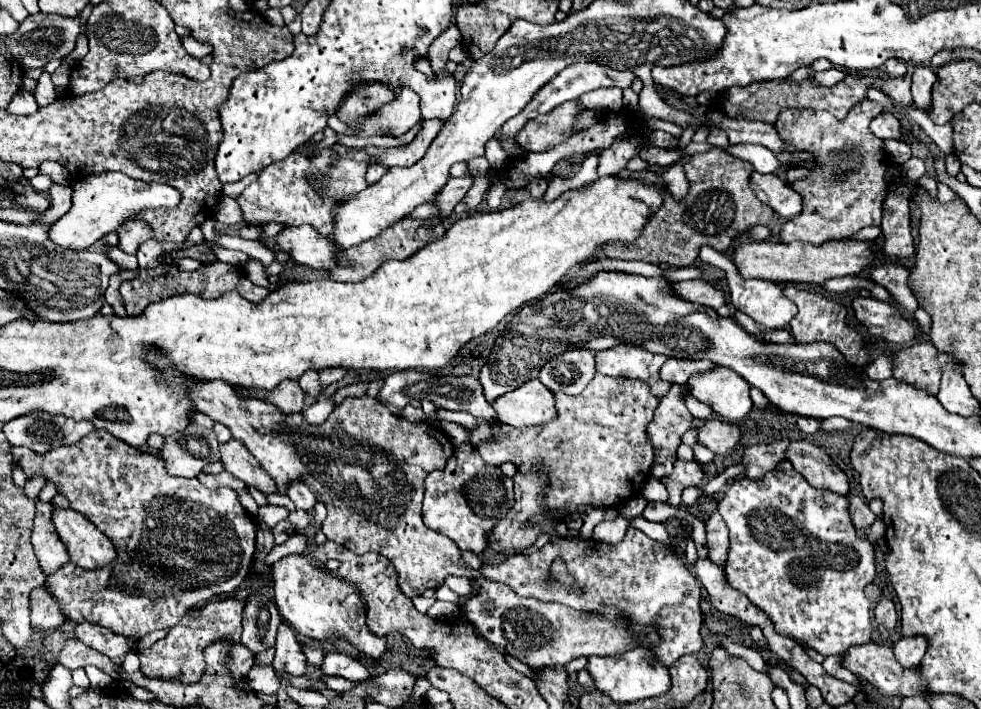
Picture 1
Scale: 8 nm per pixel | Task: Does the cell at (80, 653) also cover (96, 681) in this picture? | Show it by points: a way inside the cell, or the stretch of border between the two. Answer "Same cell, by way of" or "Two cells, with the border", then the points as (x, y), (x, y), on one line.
Two cells, with the border (84, 668), (86, 668), (86, 666), (95, 666), (98, 667), (101, 671), (104, 671), (105, 673), (108, 673), (110, 676), (114, 677)

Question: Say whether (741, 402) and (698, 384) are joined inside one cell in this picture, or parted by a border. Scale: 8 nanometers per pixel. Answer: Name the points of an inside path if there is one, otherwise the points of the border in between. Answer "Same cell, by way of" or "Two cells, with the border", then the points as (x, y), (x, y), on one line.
Same cell, by way of (721, 400)

